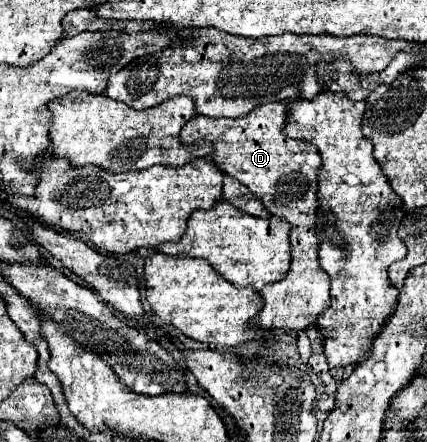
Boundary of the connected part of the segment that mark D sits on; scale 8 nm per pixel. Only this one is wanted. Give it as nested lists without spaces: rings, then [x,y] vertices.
[[[266,103],[254,107],[248,115],[238,119],[212,119],[204,115],[194,115],[180,131],[182,143],[194,143],[198,139],[210,141],[214,145],[212,159],[230,177],[244,183],[254,197],[262,201],[266,211],[276,217],[284,217],[290,225],[290,251],[292,265],[282,281],[262,287],[258,293],[264,299],[264,307],[256,317],[250,319],[252,325],[268,331],[300,333],[316,323],[316,319],[328,309],[330,301],[330,277],[318,263],[318,185],[316,173],[320,169],[320,155],[314,145],[306,141],[296,141],[284,135],[282,127],[286,123],[286,103]]]

